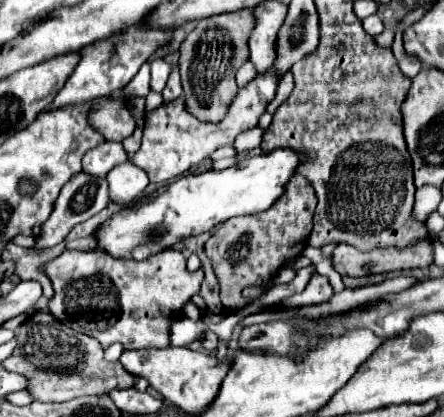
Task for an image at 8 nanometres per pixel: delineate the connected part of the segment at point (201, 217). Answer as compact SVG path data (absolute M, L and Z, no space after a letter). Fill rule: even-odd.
M274 150L270 154L258 154L258 156L252 156L252 158L244 158L244 160L238 162L238 166L230 166L230 168L224 168L224 170L206 170L206 172L200 172L200 174L182 176L182 178L170 182L170 184L162 184L152 192L150 198L146 198L146 196L136 198L134 204L122 208L120 212L116 212L108 220L104 220L94 230L96 250L106 252L112 258L146 260L146 258L162 252L164 248L172 248L176 242L180 242L184 238L190 238L190 236L212 230L216 224L226 222L228 218L264 212L282 194L282 188L292 178L298 162L300 162L300 158L296 156L296 152L292 152L292 150Z

